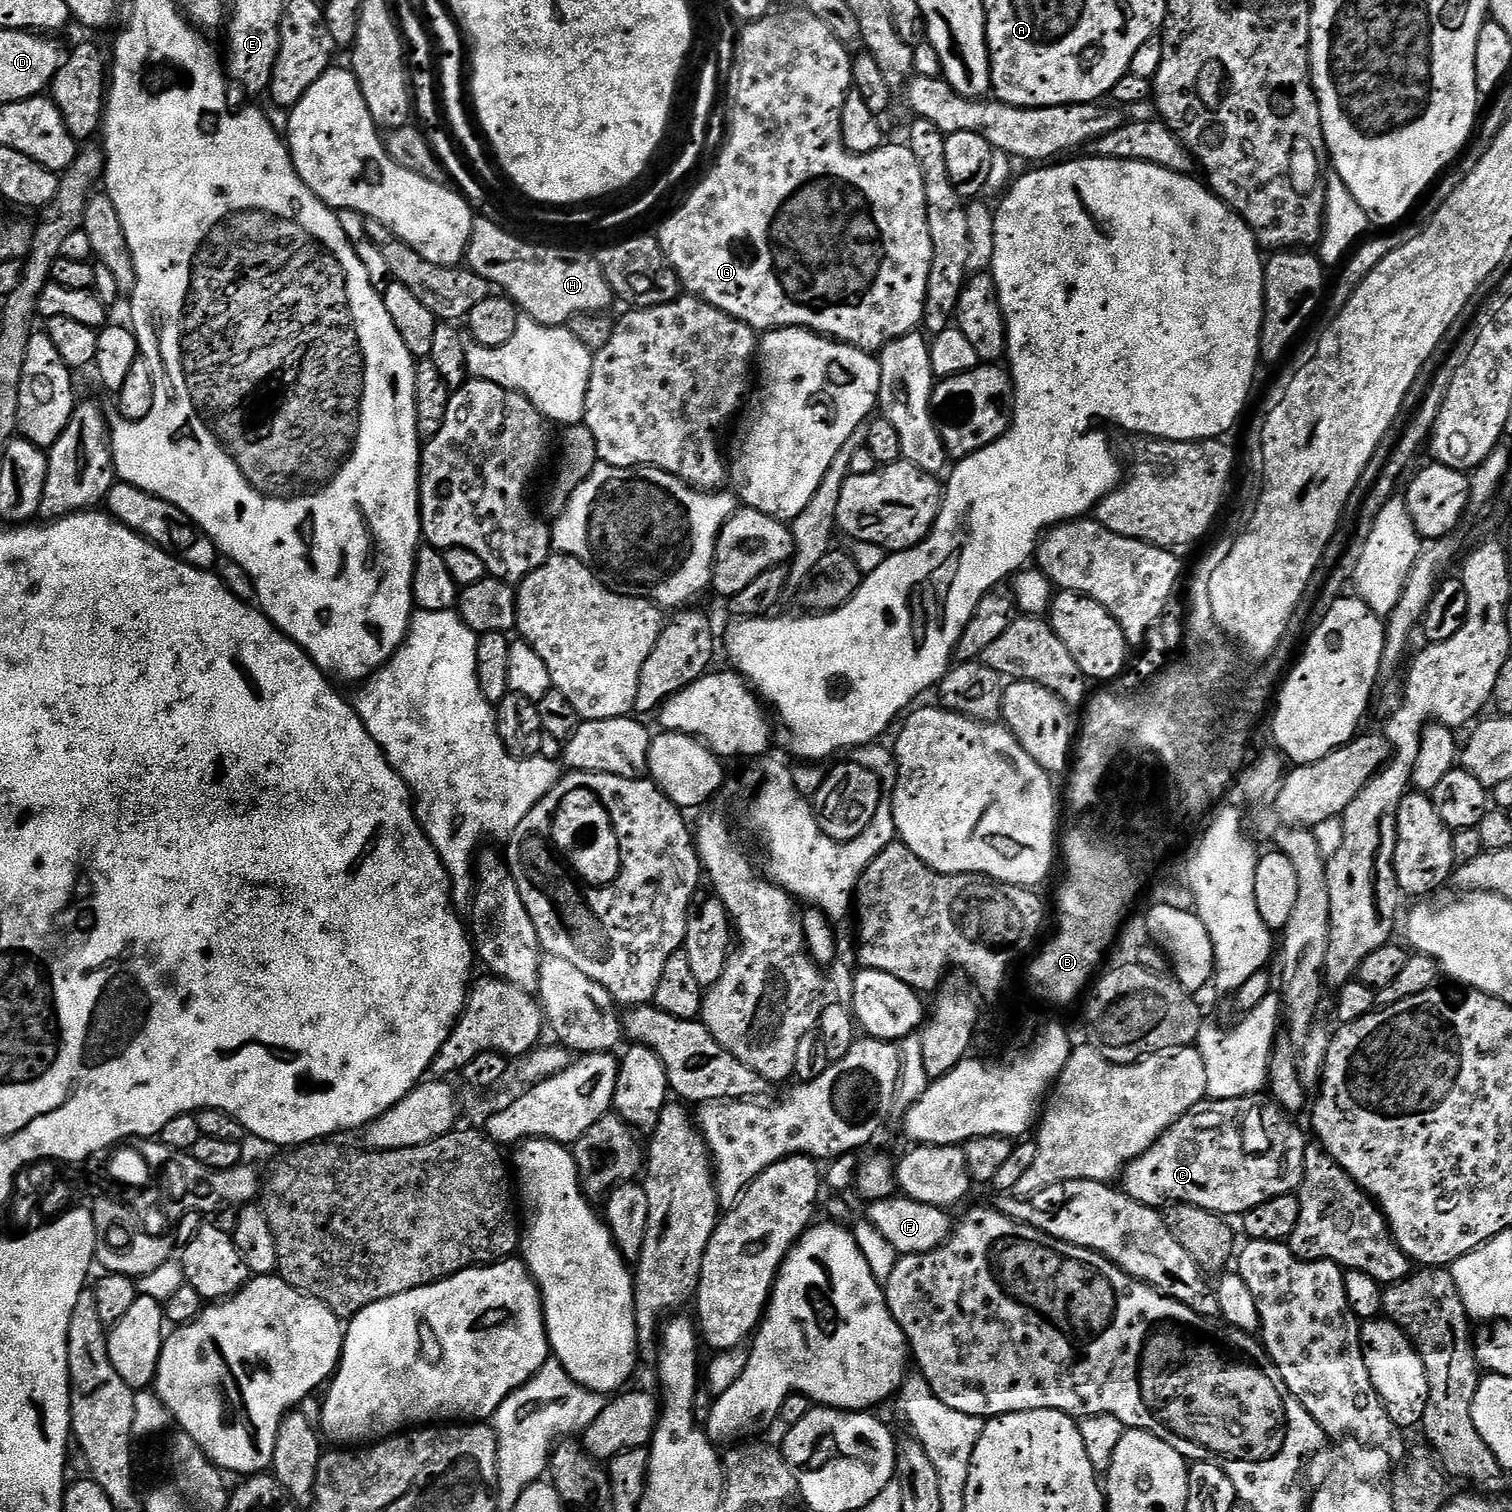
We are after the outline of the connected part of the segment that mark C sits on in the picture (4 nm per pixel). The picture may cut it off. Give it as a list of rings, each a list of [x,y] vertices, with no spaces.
[[[1268,1094],[1229,1100],[1205,1098],[1185,1116],[1175,1120],[1147,1150],[1125,1166],[1122,1191],[1134,1198],[1134,1202],[1142,1202],[1157,1210],[1175,1202],[1193,1204],[1225,1218],[1243,1217],[1244,1213],[1254,1210],[1254,1206],[1262,1206],[1262,1202],[1270,1202],[1270,1198],[1293,1194],[1299,1189],[1304,1177],[1306,1139],[1303,1130],[1292,1120],[1295,1119]]]

